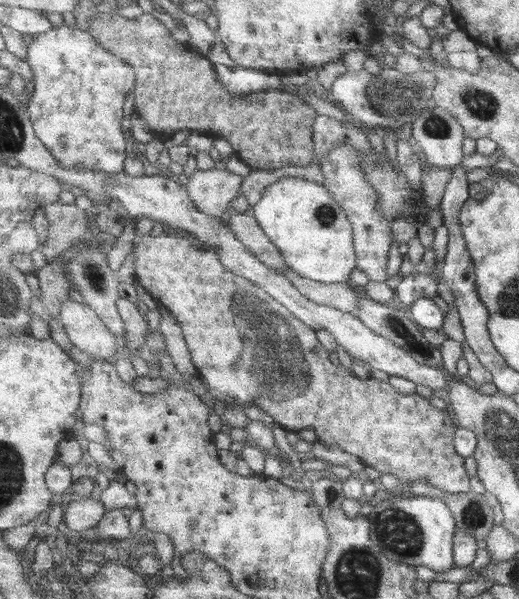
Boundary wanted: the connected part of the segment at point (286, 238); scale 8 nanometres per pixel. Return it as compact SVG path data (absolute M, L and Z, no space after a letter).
M285 176L264 190L261 200L251 208L251 212L267 236L283 253L286 266L296 270L301 276L325 283L349 282L351 272L358 268L352 222L348 219L344 208L324 184L305 178Z

